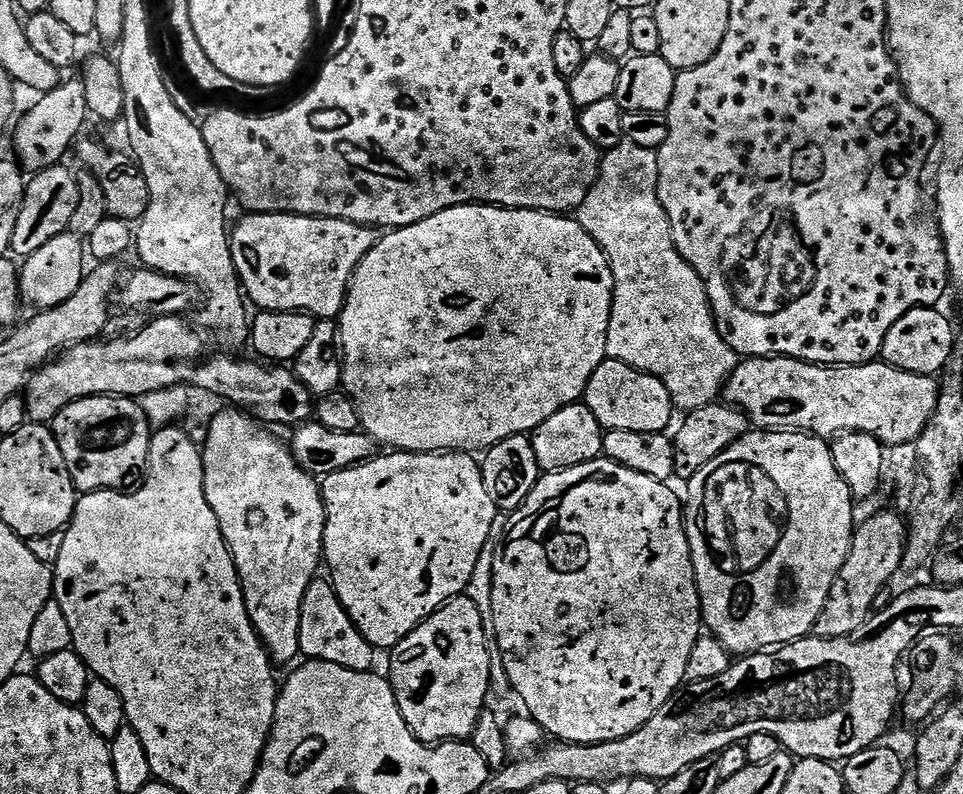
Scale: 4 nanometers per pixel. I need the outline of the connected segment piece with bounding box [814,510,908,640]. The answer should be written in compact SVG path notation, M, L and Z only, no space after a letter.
M895 511L880 512L852 533L852 549L848 551L842 570L836 575L834 586L826 598L822 614L818 614L815 635L823 640L842 638L854 634L873 615L875 598L883 588L889 587L891 576L902 562L908 530L903 515Z

